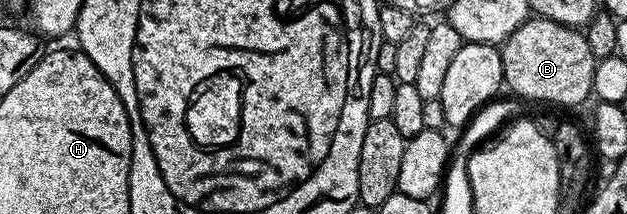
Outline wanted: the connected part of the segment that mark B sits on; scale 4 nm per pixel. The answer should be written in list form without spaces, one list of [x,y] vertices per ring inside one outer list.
[[[528,18],[525,23],[501,45],[503,54],[503,83],[512,88],[516,97],[544,100],[547,104],[579,104],[592,95],[593,74],[597,63],[593,50],[589,50],[586,35],[578,28],[561,26]]]

